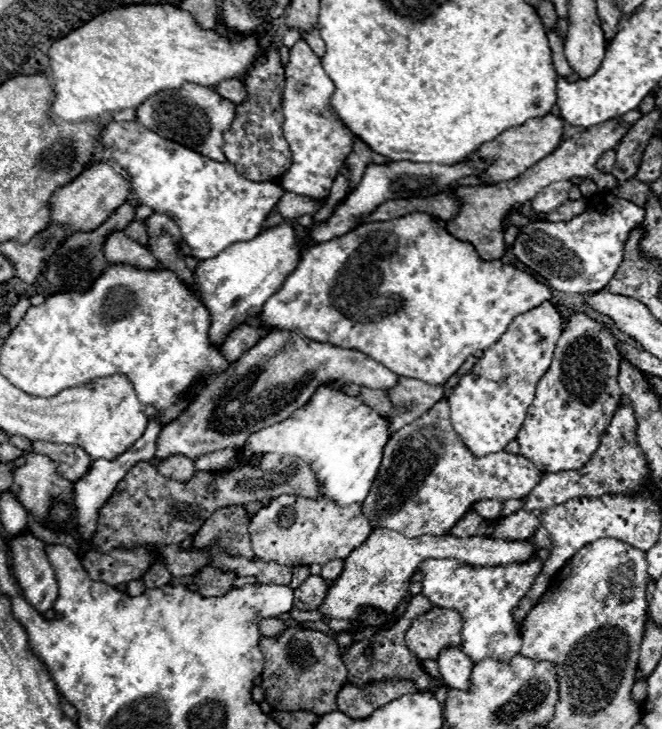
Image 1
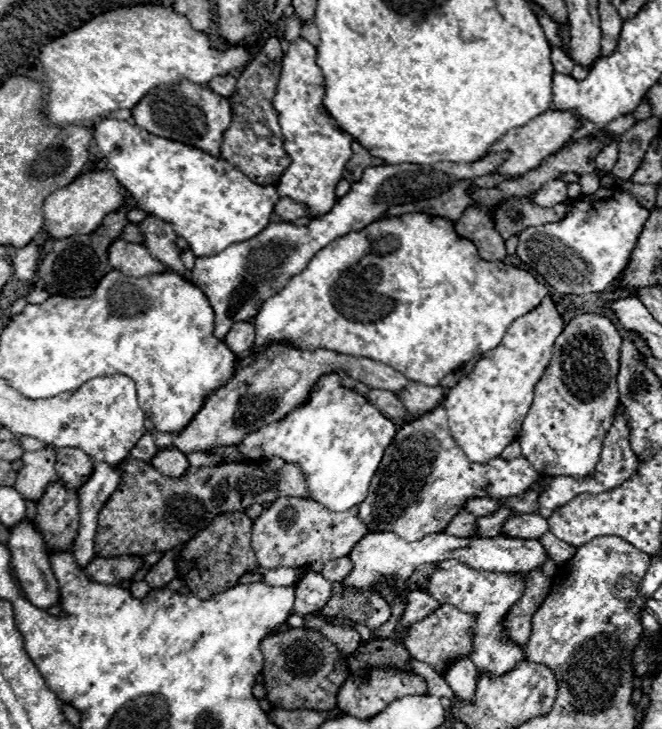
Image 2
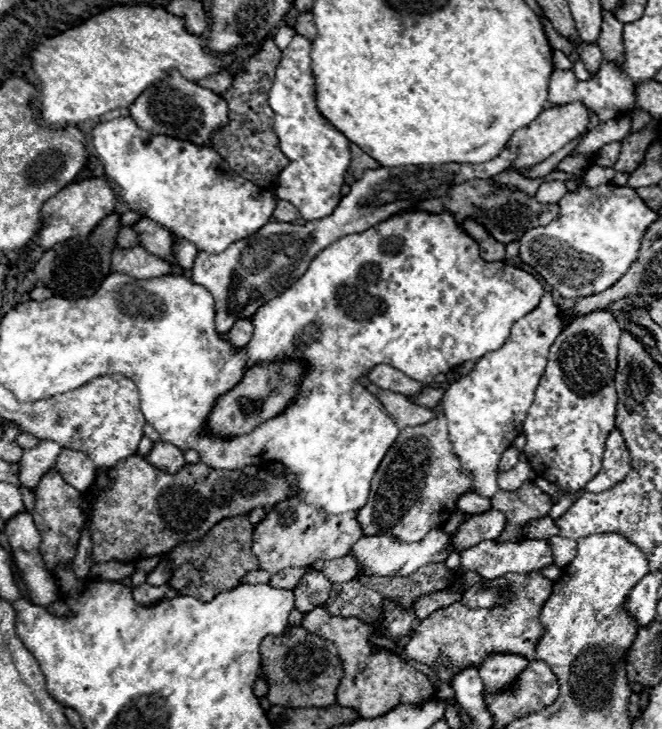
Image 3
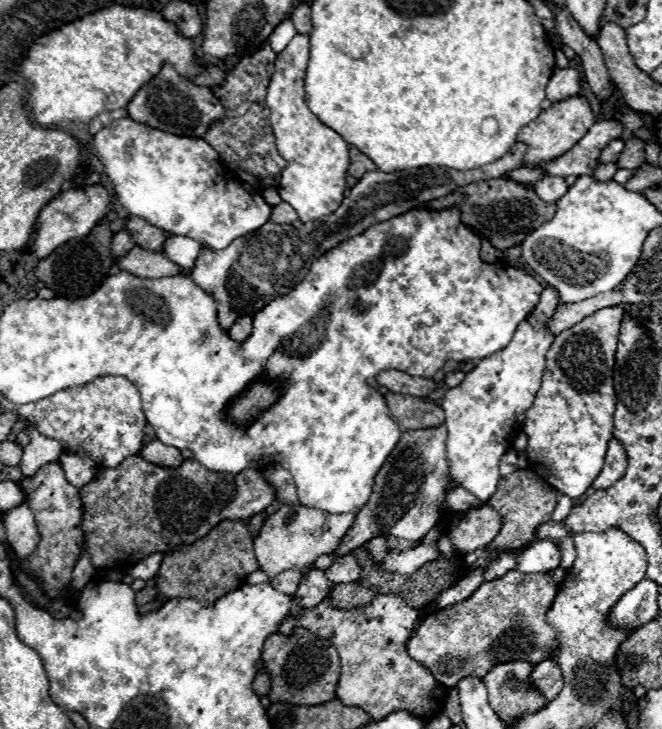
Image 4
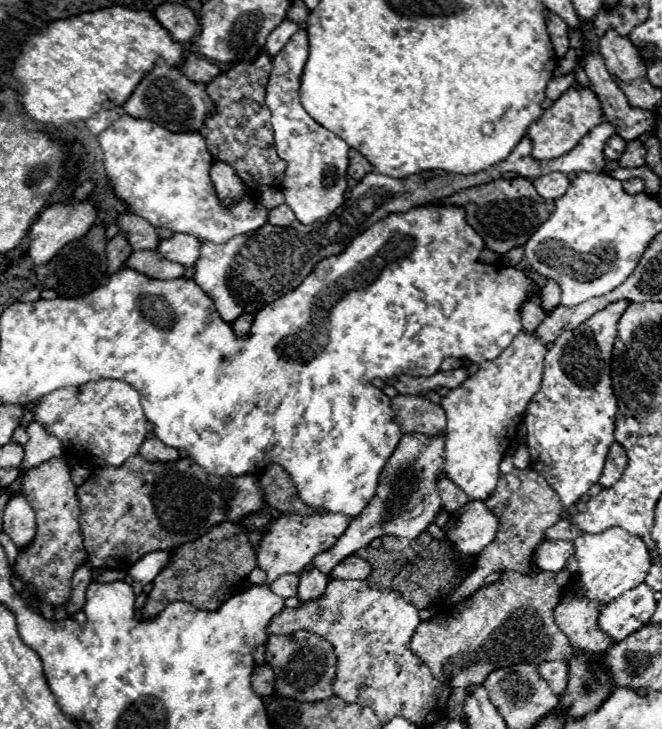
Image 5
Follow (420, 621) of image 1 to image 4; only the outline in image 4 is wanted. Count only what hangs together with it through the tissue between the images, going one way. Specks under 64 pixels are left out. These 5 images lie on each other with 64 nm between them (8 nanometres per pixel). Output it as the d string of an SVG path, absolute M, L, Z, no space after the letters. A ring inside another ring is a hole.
M506 572L494 582L484 582L466 602L428 614L408 640L406 650L448 688L468 674L482 678L498 662L522 658L538 664L550 658L550 648L556 644L554 628L546 622L554 594L556 582L549 573Z

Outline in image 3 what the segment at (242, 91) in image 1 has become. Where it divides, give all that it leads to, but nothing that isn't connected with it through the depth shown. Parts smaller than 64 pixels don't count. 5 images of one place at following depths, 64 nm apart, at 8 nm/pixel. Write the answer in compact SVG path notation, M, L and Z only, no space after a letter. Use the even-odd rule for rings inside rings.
M218 72L218 74L212 74L212 76L204 78L198 84L204 86L204 88L210 88L216 94L222 94L222 92L226 92L232 86L232 76L228 72Z

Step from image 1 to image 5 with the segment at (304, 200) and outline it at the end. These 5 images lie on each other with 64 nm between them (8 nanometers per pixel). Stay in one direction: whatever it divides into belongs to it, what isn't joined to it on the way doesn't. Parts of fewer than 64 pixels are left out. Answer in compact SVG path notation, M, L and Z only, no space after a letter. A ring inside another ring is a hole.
M286 204L276 206L276 208L270 210L270 214L268 214L268 222L274 224L274 226L290 226L294 220L296 220L296 216L294 216L294 212L290 210L290 206L286 206Z

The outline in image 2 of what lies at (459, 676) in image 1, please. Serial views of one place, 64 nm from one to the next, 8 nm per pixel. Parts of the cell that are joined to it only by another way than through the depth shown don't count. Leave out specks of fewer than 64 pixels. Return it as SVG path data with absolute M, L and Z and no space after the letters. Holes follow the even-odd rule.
M468 656L456 658L444 672L444 680L460 698L470 700L476 690L476 666Z

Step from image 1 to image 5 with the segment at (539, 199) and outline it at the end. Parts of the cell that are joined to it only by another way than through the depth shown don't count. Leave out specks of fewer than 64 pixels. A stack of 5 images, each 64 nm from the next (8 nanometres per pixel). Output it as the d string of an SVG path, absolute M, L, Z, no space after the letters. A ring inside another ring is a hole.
M546 174L542 178L534 178L532 180L536 192L546 198L546 200L556 200L562 194L566 194L570 180L566 178L566 174Z

